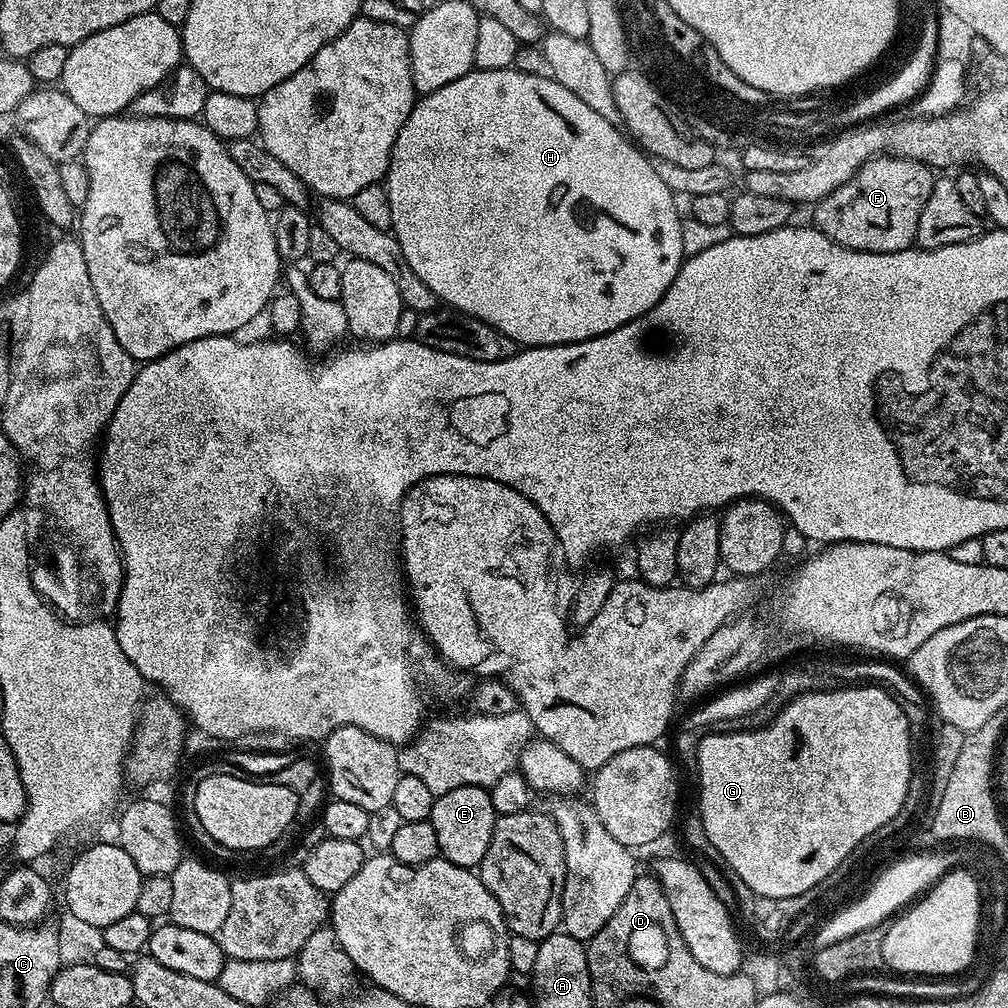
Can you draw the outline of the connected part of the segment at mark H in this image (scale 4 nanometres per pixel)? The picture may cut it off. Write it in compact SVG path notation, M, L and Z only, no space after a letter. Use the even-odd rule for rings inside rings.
M513 67L473 70L450 82L450 86L442 86L442 90L421 95L413 104L412 113L392 147L386 187L392 215L390 231L398 246L402 246L402 254L406 254L410 270L426 282L437 301L444 300L440 302L447 307L502 330L506 338L514 338L517 346L545 348L547 344L577 344L626 326L631 320L649 312L664 297L686 259L682 250L682 212L680 216L676 209L677 197L668 189L666 182L654 174L652 160L617 125L606 122L606 118L590 110L582 98L570 94L566 86L544 74L517 72ZM468 148L528 148L528 152L508 156L504 164L500 164L500 160L488 160L488 188L480 188L480 196L476 196L476 232L468 232L468 200L464 200L464 212L460 212L460 184L468 188Z

